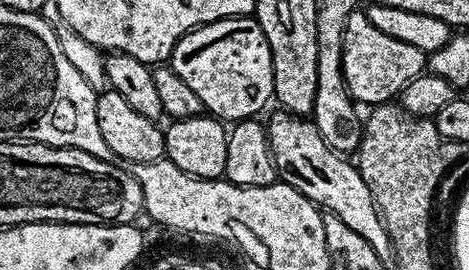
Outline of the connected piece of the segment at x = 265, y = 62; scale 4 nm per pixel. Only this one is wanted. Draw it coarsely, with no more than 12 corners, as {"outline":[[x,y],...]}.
{"outline":[[252,16],[202,24],[170,66],[221,122],[259,117],[272,55]]}

